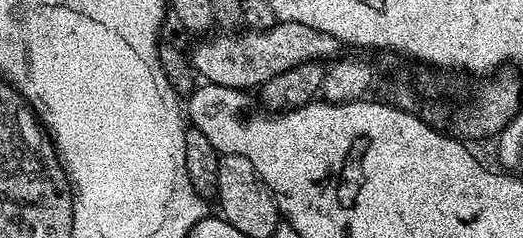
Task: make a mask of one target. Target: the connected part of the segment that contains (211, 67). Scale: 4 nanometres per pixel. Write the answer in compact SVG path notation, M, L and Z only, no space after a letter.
M279 21L272 29L261 29L258 31L219 31L216 32L216 37L208 36L206 39L208 41L203 41L199 46L196 47L195 50L190 50L189 56L191 59L191 66L194 67L196 74L206 84L208 85L220 85L221 87L233 87L234 89L242 89L244 91L254 90L254 85L256 87L261 87L265 82L271 81L277 75L281 75L281 71L289 71L293 67L297 67L301 63L309 63L310 61L322 62L324 60L323 57L327 57L326 59L335 59L340 56L339 49L341 49L341 43L337 40L333 35L325 35L325 31L321 31L320 29L314 29L313 27L305 27L305 23L293 23L292 21Z

